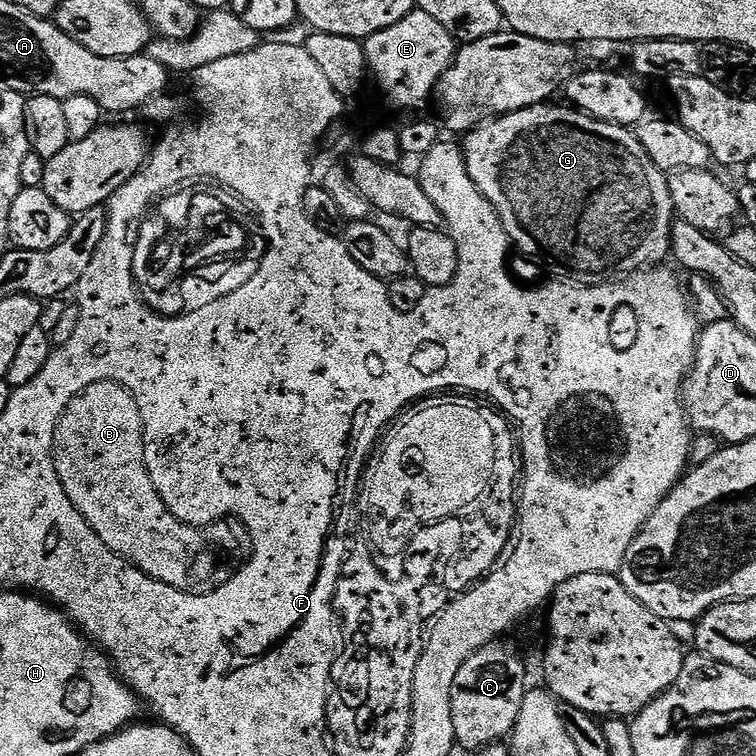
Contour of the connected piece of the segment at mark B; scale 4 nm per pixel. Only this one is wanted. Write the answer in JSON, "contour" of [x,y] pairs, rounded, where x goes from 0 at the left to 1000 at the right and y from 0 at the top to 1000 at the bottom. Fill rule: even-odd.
{"contour":[[[131,503],[124,505],[124,511],[114,511],[114,516],[108,516],[108,521],[99,524],[93,537],[85,540],[74,565],[69,595],[74,606],[77,632],[87,648],[87,659],[93,659],[103,680],[114,685],[132,716],[147,730],[156,733],[179,751],[185,751],[198,765],[233,778],[233,709],[238,709],[238,720],[243,720],[243,704],[249,704],[249,693],[242,693],[222,673],[220,664],[214,664],[198,632],[190,604],[188,548],[172,516],[148,503]]]}

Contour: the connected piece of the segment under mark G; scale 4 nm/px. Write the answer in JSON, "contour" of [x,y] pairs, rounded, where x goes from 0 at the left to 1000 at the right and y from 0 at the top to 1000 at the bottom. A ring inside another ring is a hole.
{"contour":[[[735,136],[708,138],[700,143],[672,148],[668,153],[643,159],[634,169],[626,169],[612,181],[614,213],[622,235],[627,235],[627,246],[638,251],[640,261],[651,269],[653,278],[661,284],[661,292],[673,319],[681,327],[684,323],[696,337],[705,339],[709,344],[720,343],[730,349],[742,349],[743,353],[753,354],[767,365],[783,365],[778,368],[787,368],[794,373],[810,373],[816,368],[833,365],[837,360],[877,351],[889,332],[889,298],[896,290],[894,275],[886,262],[882,231],[862,213],[860,204],[852,197],[849,188],[844,188],[835,168],[808,164],[778,153],[774,148],[766,148],[763,143]]]}

